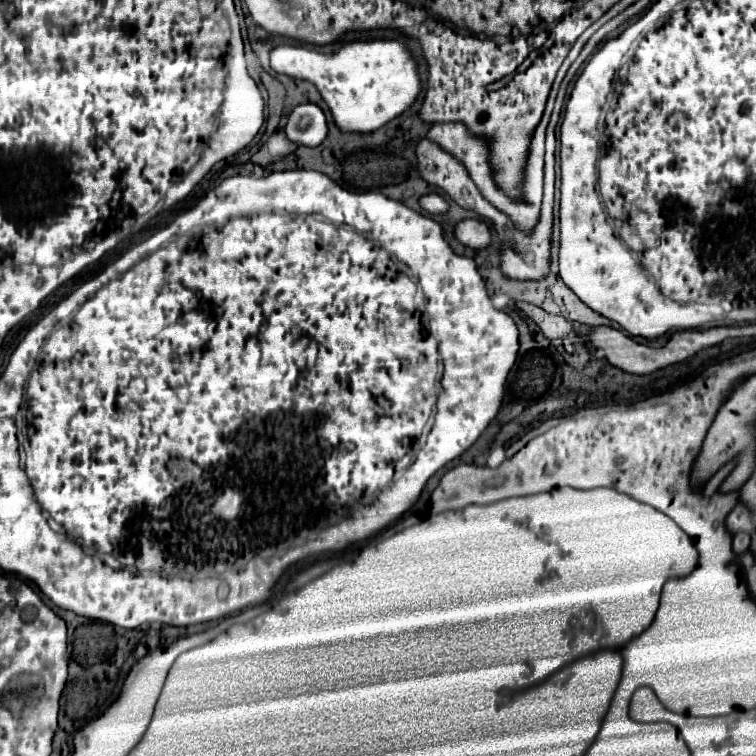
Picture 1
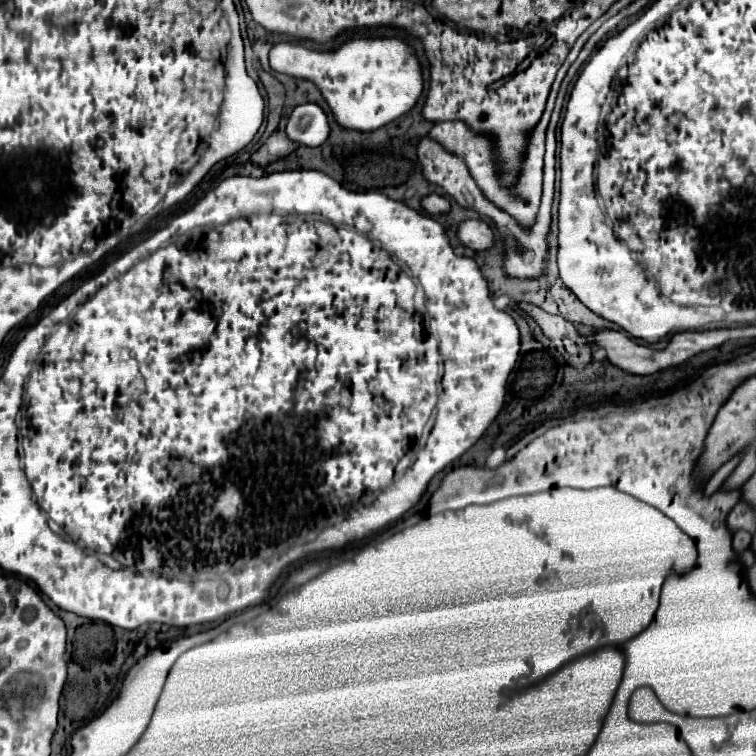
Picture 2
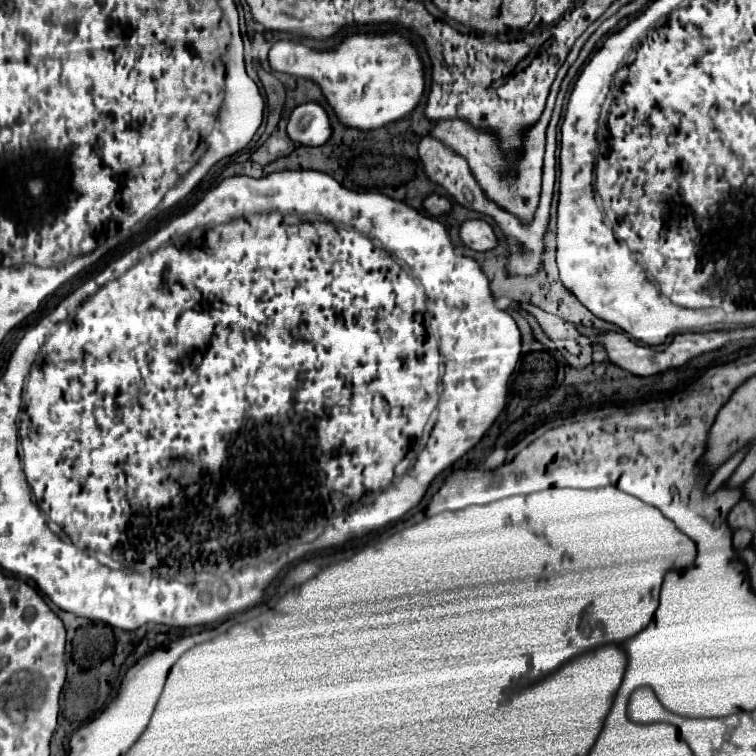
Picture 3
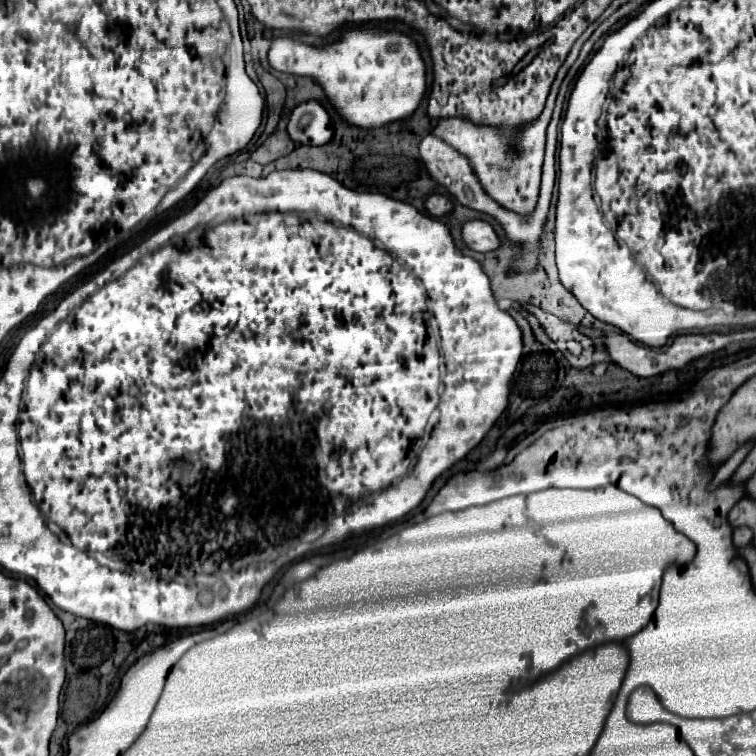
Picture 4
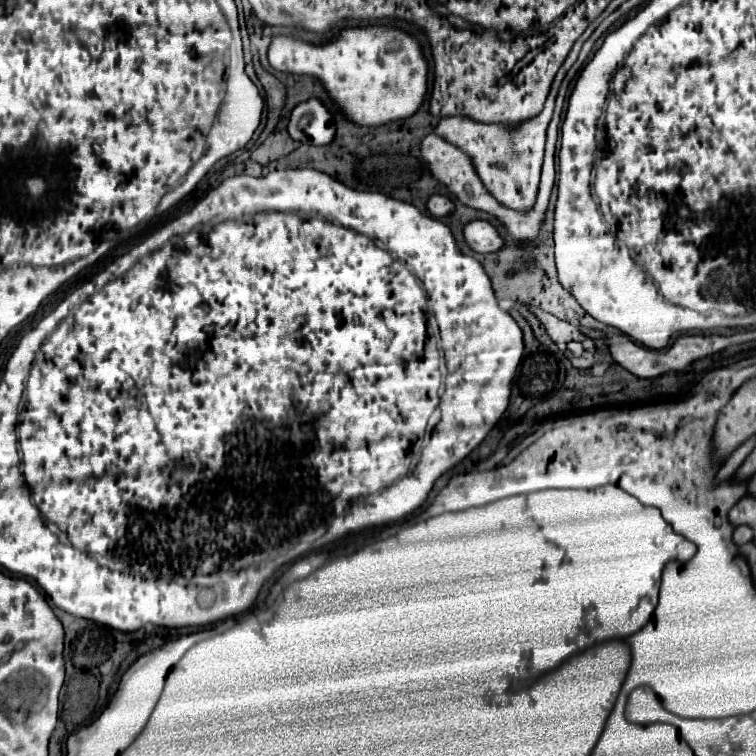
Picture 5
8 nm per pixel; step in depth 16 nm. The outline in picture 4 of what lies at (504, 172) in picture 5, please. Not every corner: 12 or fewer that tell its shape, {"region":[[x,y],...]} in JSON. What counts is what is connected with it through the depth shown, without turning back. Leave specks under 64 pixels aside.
{"region":[[600,20],[576,40],[542,114],[516,136],[444,118],[434,134],[460,150],[486,192],[530,214],[560,82]]}

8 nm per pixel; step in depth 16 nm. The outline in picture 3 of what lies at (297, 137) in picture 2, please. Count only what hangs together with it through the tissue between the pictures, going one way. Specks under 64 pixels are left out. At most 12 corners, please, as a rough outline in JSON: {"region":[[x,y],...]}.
{"region":[[318,102],[292,110],[288,136],[306,146],[322,146],[332,130]]}

